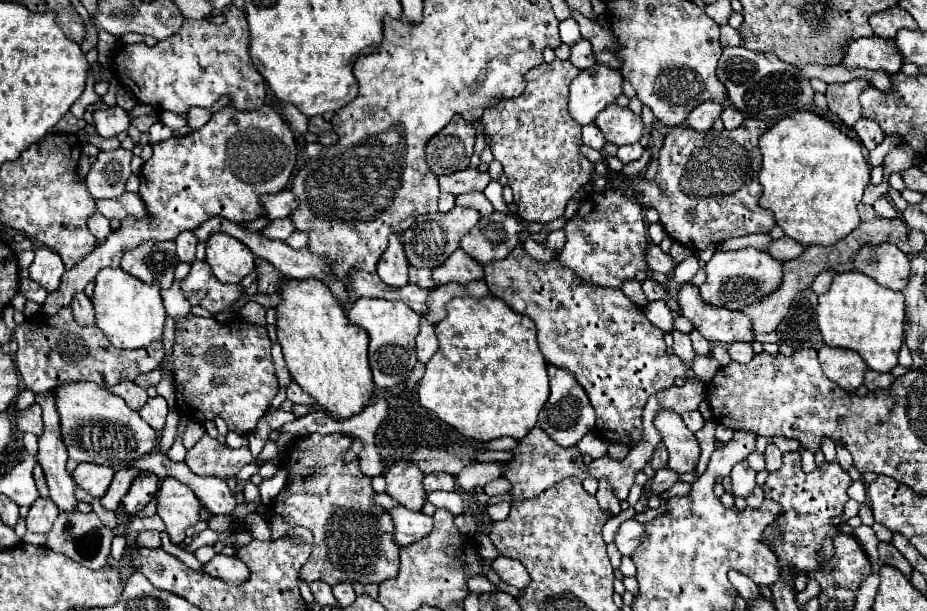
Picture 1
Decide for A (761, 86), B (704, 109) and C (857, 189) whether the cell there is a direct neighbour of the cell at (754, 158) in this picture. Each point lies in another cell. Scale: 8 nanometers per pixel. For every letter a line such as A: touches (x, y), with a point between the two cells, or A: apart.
A: touches (758, 119)
B: touches (694, 129)
C: touches (758, 178)

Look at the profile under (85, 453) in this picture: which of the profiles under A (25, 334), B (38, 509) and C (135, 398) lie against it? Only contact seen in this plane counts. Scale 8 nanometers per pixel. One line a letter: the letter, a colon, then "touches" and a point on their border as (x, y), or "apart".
A: touches (81, 380)
B: apart
C: touches (122, 399)

